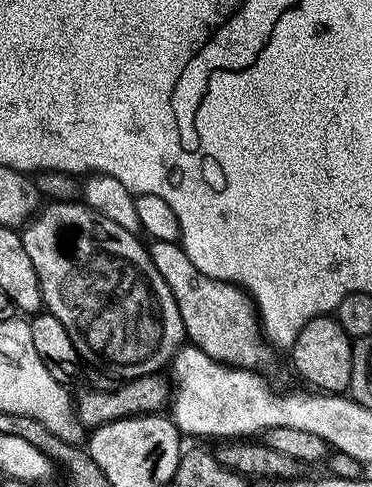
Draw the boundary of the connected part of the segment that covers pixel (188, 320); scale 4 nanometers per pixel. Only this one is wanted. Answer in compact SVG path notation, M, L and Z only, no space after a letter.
M151 241L148 249L152 264L156 264L156 272L164 276L164 284L168 284L172 300L176 300L176 308L180 308L180 320L186 329L186 338L217 362L241 366L244 370L265 371L275 351L262 333L262 324L249 294L241 286L209 278L200 272L200 268L188 260L186 251L178 242Z

